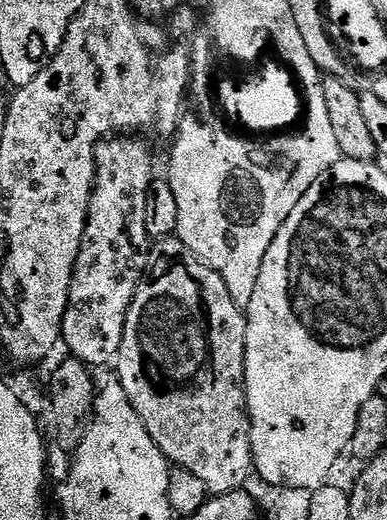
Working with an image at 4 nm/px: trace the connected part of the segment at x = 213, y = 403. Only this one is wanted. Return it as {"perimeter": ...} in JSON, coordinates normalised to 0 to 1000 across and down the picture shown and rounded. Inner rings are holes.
{"perimeter":[[[470,488],[473,492],[432,492],[424,500],[403,498],[388,510],[385,529],[362,544],[359,556],[328,598],[323,642],[313,658],[313,673],[302,687],[307,740],[323,750],[344,788],[364,804],[375,827],[395,842],[395,850],[432,875],[444,894],[478,902],[488,912],[509,912],[519,927],[530,927],[537,948],[579,954],[584,946],[615,946],[646,915],[654,915],[659,883],[649,871],[649,798],[638,792],[638,744],[633,742],[633,673],[638,671],[638,612],[630,594],[602,581],[571,527],[561,527],[540,510],[527,508],[512,492]]]}

